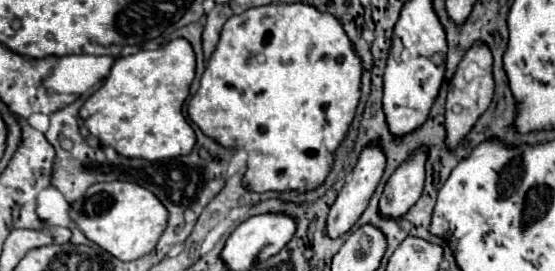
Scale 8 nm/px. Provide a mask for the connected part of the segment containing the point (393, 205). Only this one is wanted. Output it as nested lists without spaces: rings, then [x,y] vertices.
[[[417,150],[405,164],[401,164],[385,184],[379,200],[379,214],[389,220],[405,216],[423,192],[425,180],[425,150]]]

